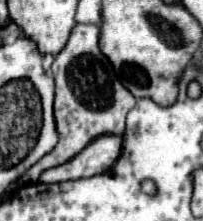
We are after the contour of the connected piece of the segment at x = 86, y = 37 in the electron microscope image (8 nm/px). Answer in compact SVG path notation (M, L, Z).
M75 24L65 48L55 56L51 66L57 90L57 132L59 144L53 152L43 156L33 168L29 168L21 184L35 184L41 172L69 162L87 144L105 134L123 136L125 116L137 104L133 94L121 84L111 62L99 50L99 26L95 24Z

